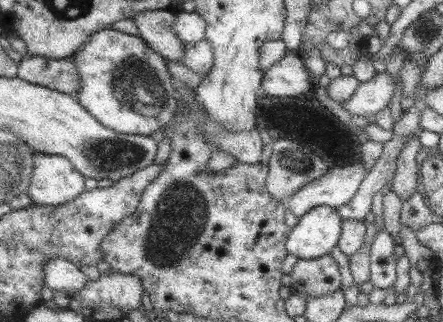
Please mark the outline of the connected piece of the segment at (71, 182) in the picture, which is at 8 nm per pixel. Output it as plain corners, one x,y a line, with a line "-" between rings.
34,155
34,171
27,196
36,206
63,205
83,191
83,177
62,155

